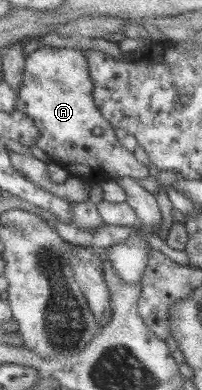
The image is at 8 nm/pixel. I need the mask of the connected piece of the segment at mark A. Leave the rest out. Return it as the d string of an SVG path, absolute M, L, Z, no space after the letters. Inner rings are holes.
M41 45L27 56L24 84L16 109L34 119L40 131L36 146L49 156L52 163L66 169L69 176L96 184L120 176L132 179L150 177L148 166L118 142L113 124L98 108L94 87L86 49ZM94 128L104 128L106 132L94 136Z

